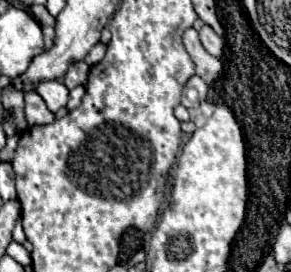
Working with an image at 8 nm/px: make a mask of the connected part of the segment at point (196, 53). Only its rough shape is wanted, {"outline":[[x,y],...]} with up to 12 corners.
{"outline":[[194,27],[182,41],[196,65],[196,75],[212,83],[222,71],[216,59],[198,39]]}

